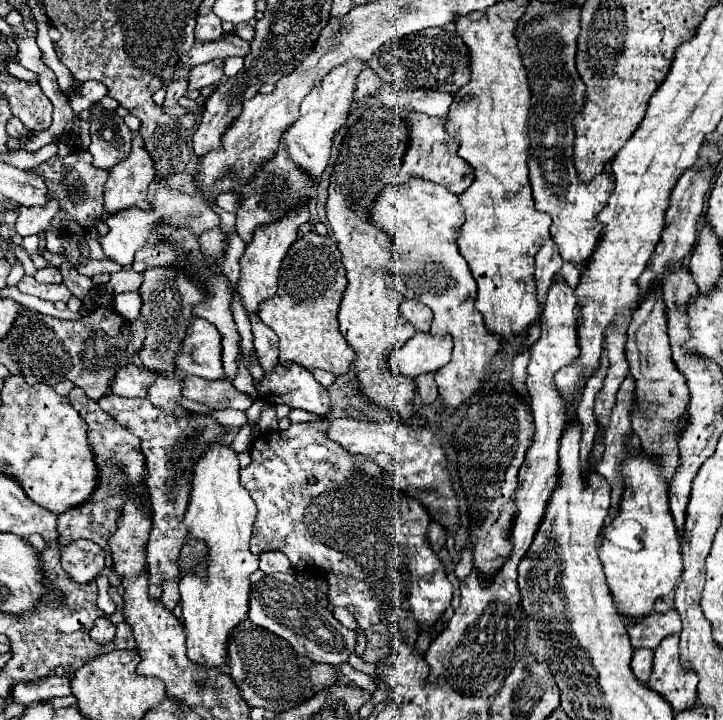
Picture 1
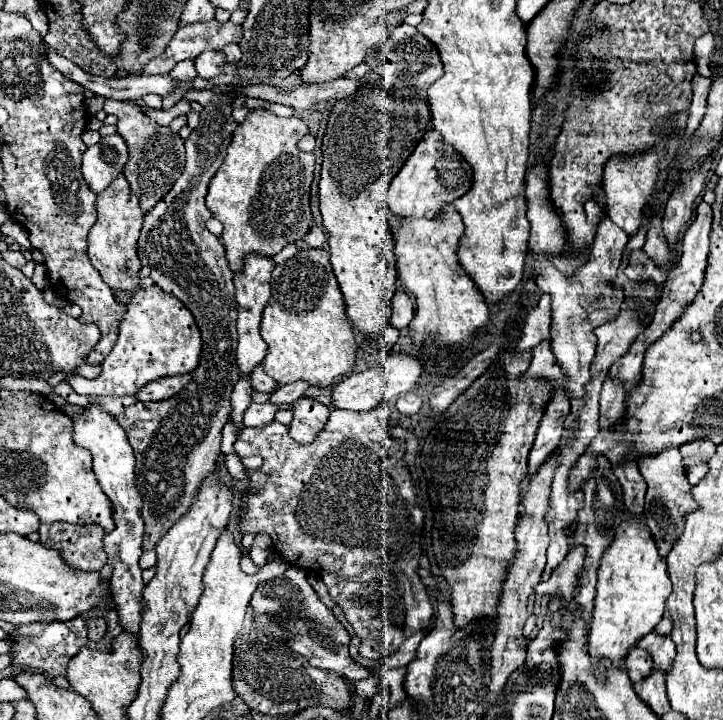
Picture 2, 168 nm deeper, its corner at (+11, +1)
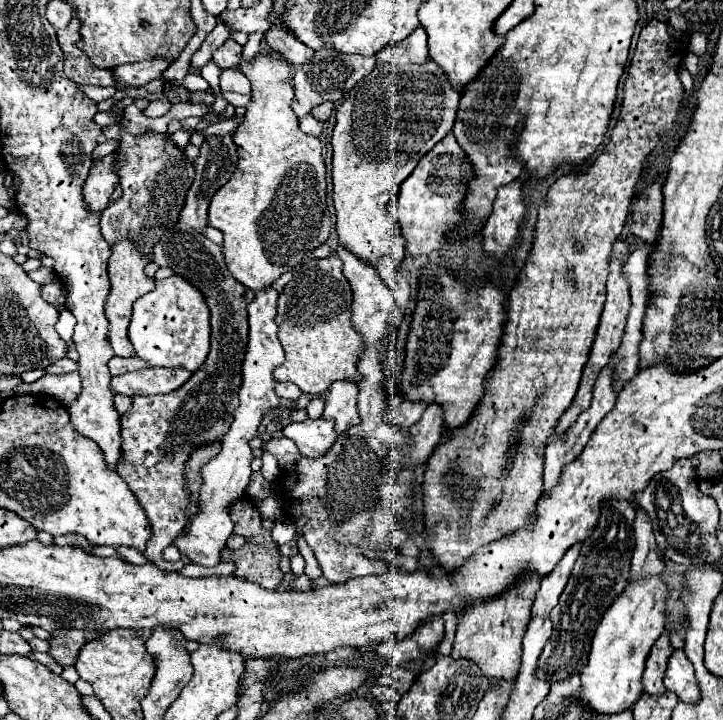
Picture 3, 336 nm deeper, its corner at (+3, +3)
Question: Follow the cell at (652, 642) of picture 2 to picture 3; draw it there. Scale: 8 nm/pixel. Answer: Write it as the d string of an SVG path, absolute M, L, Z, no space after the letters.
M676 650L668 660L664 686L666 690L674 692L684 704L696 704L700 700L700 688L694 676L694 666L682 650Z

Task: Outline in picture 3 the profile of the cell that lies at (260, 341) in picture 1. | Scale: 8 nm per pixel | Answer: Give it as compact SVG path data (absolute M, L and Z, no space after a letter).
M276 382L276 394L278 398L284 398L284 400L290 400L290 402L296 402L300 398L300 390L288 382Z

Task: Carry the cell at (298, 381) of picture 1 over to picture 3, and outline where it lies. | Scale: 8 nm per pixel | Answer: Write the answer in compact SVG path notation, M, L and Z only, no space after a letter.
M306 420L294 422L284 428L284 436L296 442L298 450L306 458L320 458L328 452L328 448L336 442L338 434L332 430L332 422L328 420Z

